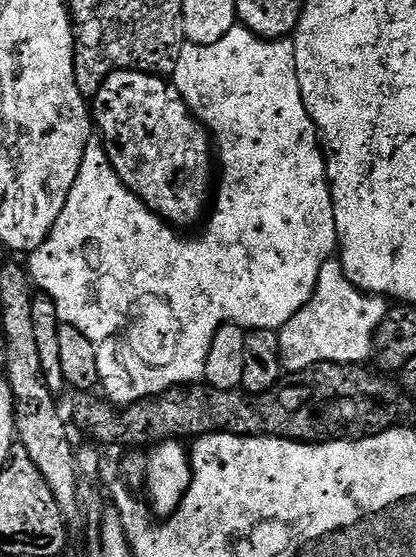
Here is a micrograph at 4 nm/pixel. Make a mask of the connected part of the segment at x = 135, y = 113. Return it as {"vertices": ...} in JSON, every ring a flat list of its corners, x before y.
{"vertices":[[115,70,95,91,93,98,96,99,91,99,90,102,90,117,98,134,104,137,104,151,124,187,165,222,181,228,180,226,192,226,196,221,199,223,209,209,210,195,214,190,214,154,204,127,194,117,183,98,172,92,164,94,164,82,163,77,139,70]]}

